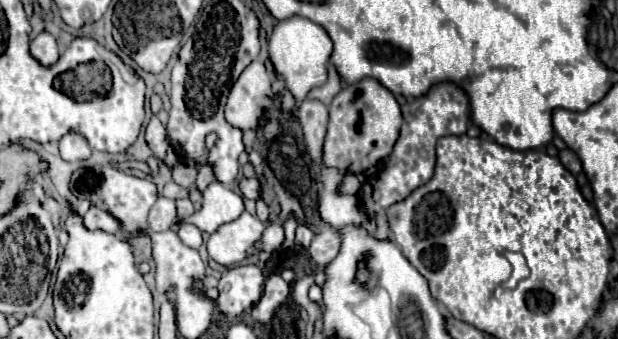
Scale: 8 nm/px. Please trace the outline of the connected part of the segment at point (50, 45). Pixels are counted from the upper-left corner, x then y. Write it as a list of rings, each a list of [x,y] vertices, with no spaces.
[[[48,30],[40,32],[40,34],[30,42],[30,54],[32,54],[38,62],[42,62],[44,66],[54,64],[54,62],[58,60],[58,56],[60,56],[60,48],[58,48],[56,36],[54,36],[52,32],[48,32]]]

